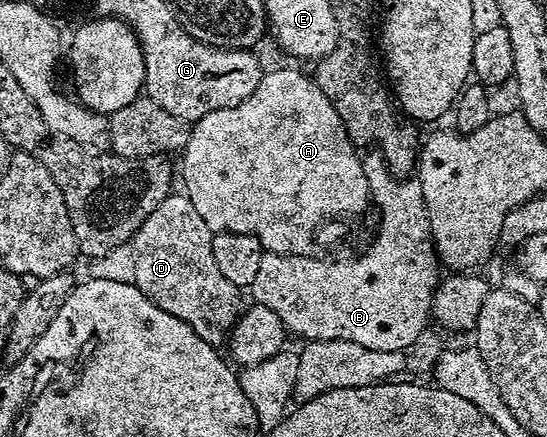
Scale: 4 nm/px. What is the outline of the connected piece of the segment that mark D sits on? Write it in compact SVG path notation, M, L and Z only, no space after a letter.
M172 193L140 225L134 234L132 246L136 257L134 286L151 299L160 309L180 317L204 341L215 345L227 342L240 316L242 299L240 289L220 273L216 257L212 257L215 232L196 213L196 205L185 193Z

